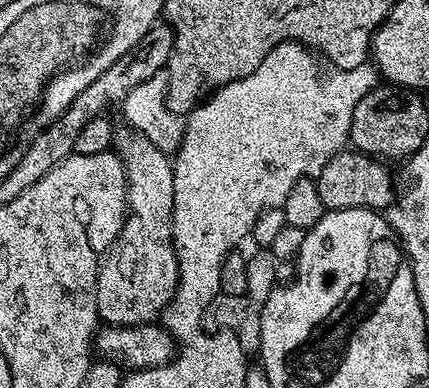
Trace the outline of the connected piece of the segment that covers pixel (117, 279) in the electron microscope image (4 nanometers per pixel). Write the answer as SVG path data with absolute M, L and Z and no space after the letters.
M132 128L118 133L115 150L125 165L127 200L129 205L125 223L113 245L105 251L97 268L97 316L110 326L143 326L153 324L164 315L169 301L177 291L179 264L173 243L173 209L175 208L175 180L170 155L161 151L143 135Z

